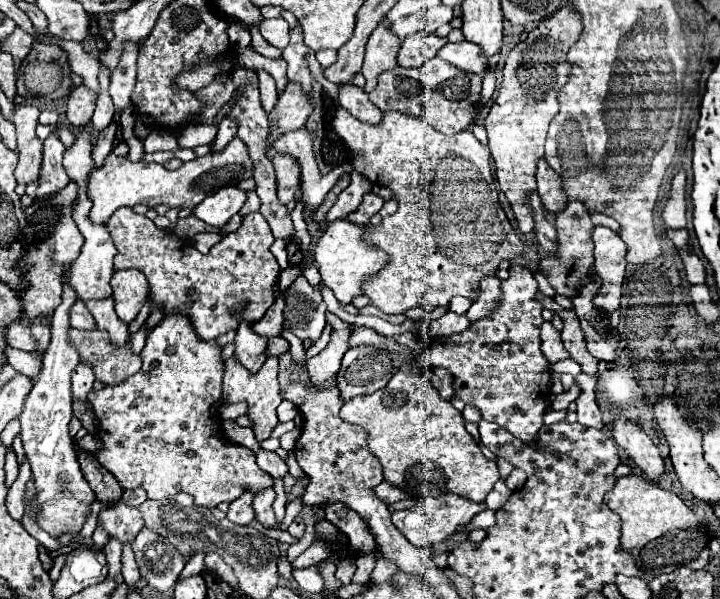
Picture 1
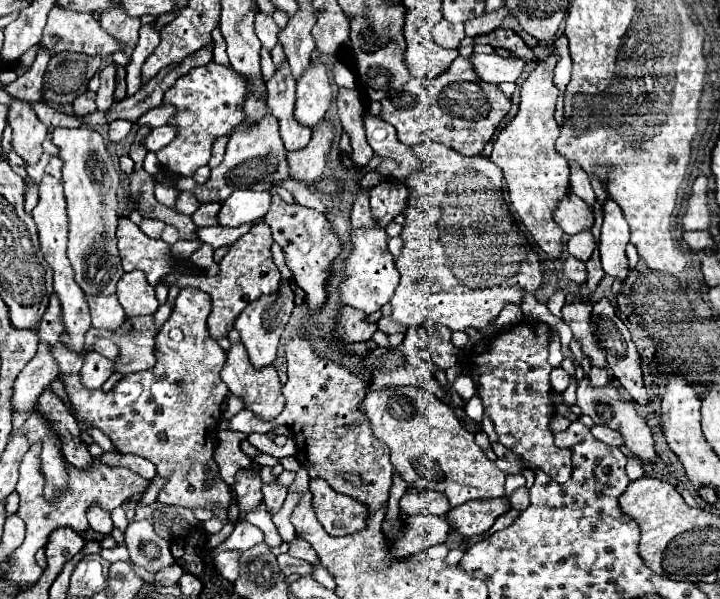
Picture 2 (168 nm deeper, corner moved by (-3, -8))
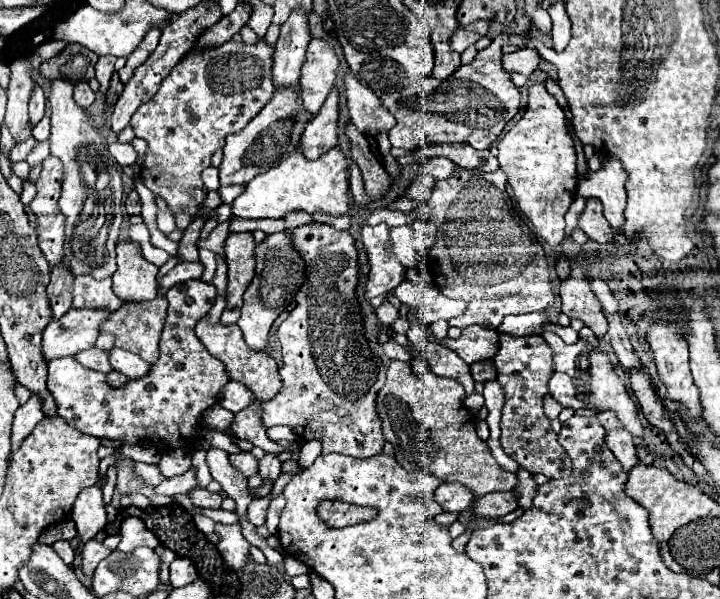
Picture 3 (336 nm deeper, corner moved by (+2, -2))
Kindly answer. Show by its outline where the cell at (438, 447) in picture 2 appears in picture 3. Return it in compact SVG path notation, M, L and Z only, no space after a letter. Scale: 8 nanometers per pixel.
M392 361L388 367L388 379L386 385L378 393L378 415L382 419L382 429L384 437L394 445L396 459L398 463L408 469L408 471L418 471L420 467L430 469L438 479L446 483L462 483L466 485L476 497L492 493L492 491L512 491L518 485L516 473L504 471L496 459L492 457L486 441L482 441L476 435L476 425L474 425L475 415L464 407L464 387L456 383L454 379L438 377L432 371L422 373L422 377L414 375L410 365L404 361Z

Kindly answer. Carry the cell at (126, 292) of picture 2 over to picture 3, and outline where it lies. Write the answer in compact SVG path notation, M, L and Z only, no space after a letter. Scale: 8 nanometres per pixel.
M120 241L116 245L118 269L112 275L114 293L122 301L150 301L156 297L158 267L144 259L140 243Z

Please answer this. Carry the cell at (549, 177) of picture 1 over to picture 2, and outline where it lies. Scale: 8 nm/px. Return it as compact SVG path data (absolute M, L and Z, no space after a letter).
M567 193L565 199L557 203L553 219L567 235L573 235L593 225L593 209L589 209L589 205L585 205L575 193Z

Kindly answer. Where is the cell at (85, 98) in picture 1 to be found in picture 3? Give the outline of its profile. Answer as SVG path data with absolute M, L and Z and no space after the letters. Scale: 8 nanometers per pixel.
M80 81L80 83L74 85L74 101L76 101L76 105L80 105L82 109L90 107L90 105L94 103L94 97L96 97L96 93L90 89L90 85L88 85L86 81Z

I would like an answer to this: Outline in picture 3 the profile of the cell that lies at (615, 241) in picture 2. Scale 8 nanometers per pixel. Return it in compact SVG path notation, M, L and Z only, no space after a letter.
M608 157L598 171L588 171L578 189L584 189L586 197L596 197L604 205L604 217L614 229L624 225L624 205L626 205L626 179L624 165L616 161L616 157Z

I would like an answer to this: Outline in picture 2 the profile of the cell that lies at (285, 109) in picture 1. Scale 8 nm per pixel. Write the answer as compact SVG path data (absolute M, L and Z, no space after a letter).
M313 61L305 75L297 79L297 101L295 101L295 121L307 127L317 127L329 109L331 85L327 77L327 67Z

